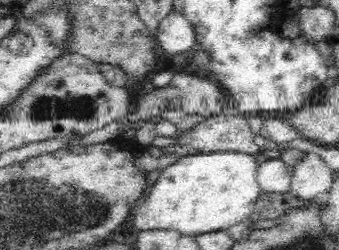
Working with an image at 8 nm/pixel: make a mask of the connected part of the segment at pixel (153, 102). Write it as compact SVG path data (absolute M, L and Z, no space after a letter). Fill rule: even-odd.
M186 72L174 74L167 86L156 87L154 91L136 96L136 98L136 106L131 107L125 115L126 119L133 123L140 120L152 123L153 118L165 117L168 111L179 112L180 109L184 110L187 115L200 115L205 119L209 119L211 116L218 115L225 106L224 97L214 83L206 80L206 78L192 76Z

